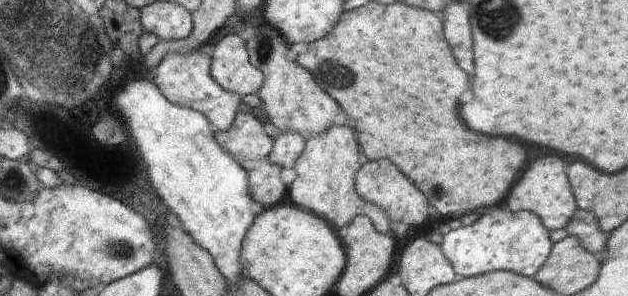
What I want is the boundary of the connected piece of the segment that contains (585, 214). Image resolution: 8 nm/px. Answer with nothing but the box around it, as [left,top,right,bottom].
[564,210,609,253]

